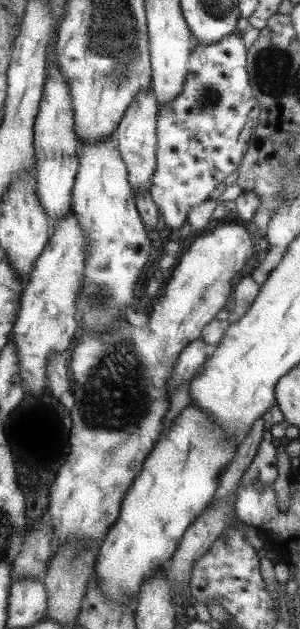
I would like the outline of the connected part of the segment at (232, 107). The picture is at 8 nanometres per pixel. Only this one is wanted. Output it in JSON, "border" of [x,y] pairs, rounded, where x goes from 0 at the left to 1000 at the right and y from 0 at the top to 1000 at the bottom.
{"border":[[[787,52],[747,57],[740,65],[717,70],[650,70],[623,100],[630,118],[607,134],[607,146],[570,165],[530,172],[517,197],[520,264],[493,302],[560,362],[603,366],[627,334],[693,316],[707,302],[793,267],[820,242],[847,194],[860,197],[860,165],[833,143],[817,94],[820,78]]]}

